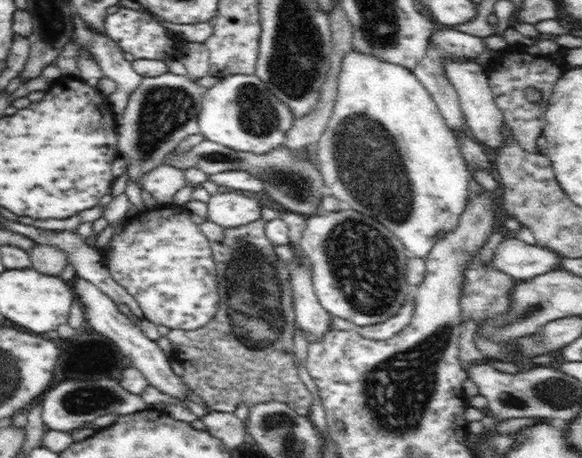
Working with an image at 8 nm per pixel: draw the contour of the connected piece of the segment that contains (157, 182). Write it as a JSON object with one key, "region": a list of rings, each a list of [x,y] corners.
{"region":[[[162,164],[144,173],[137,185],[153,195],[154,205],[165,207],[172,205],[172,196],[178,189],[186,186],[185,181],[181,170]]]}

